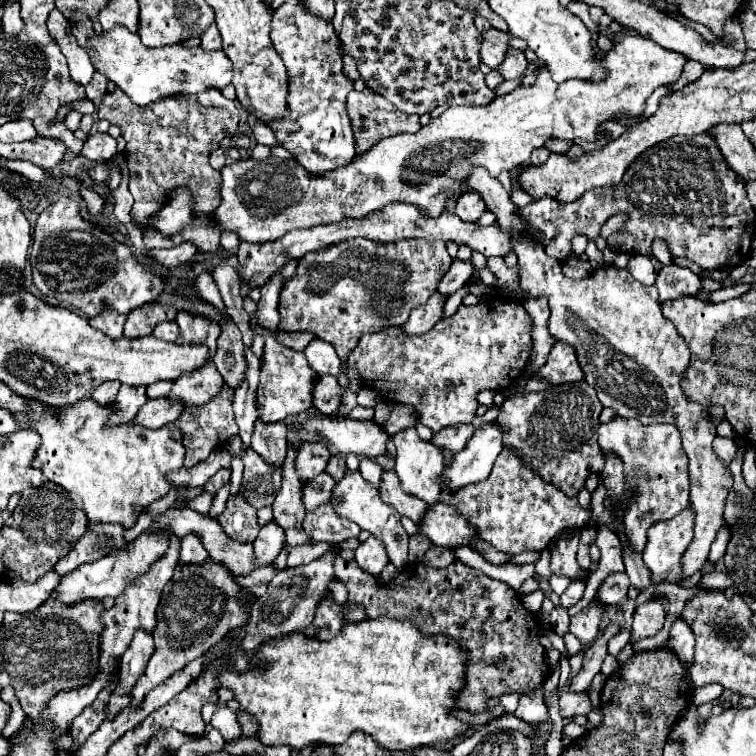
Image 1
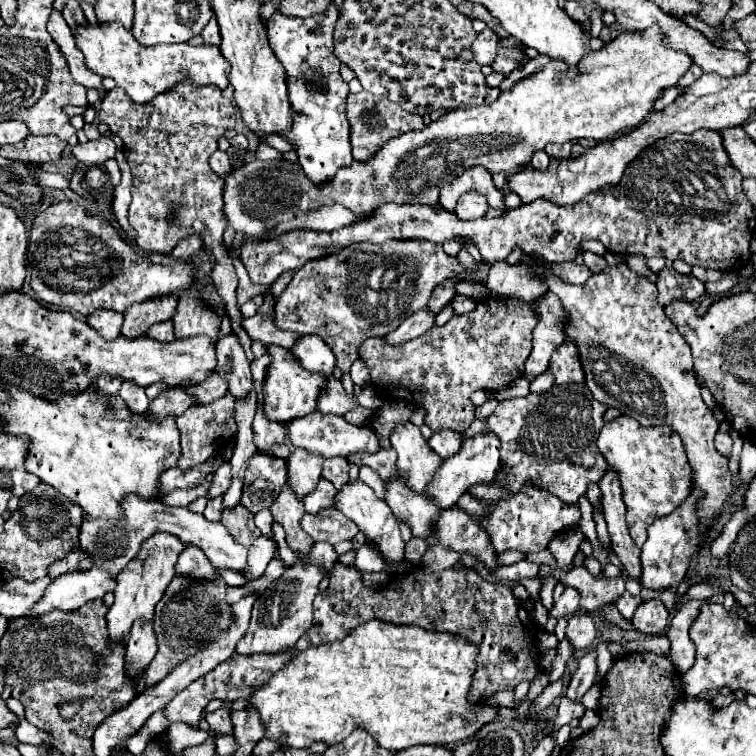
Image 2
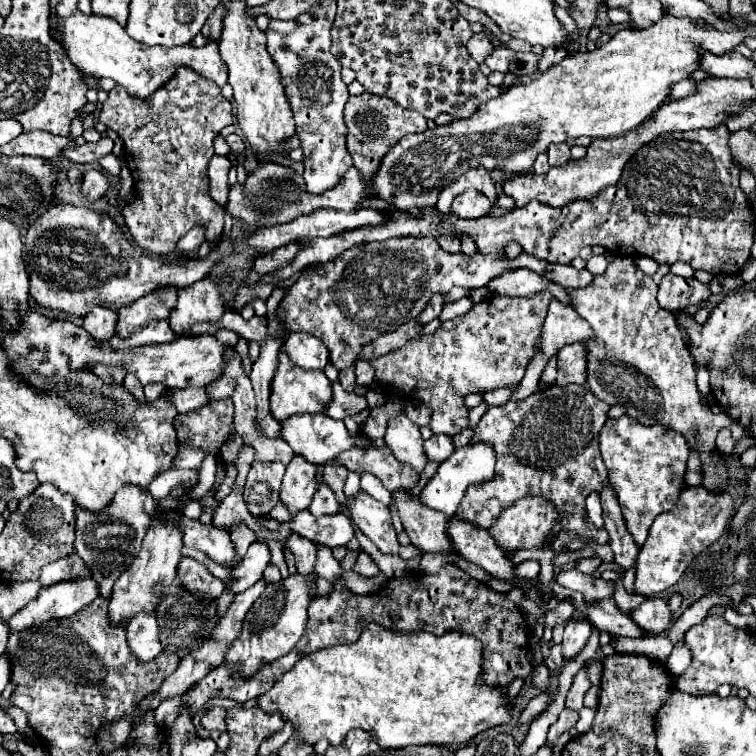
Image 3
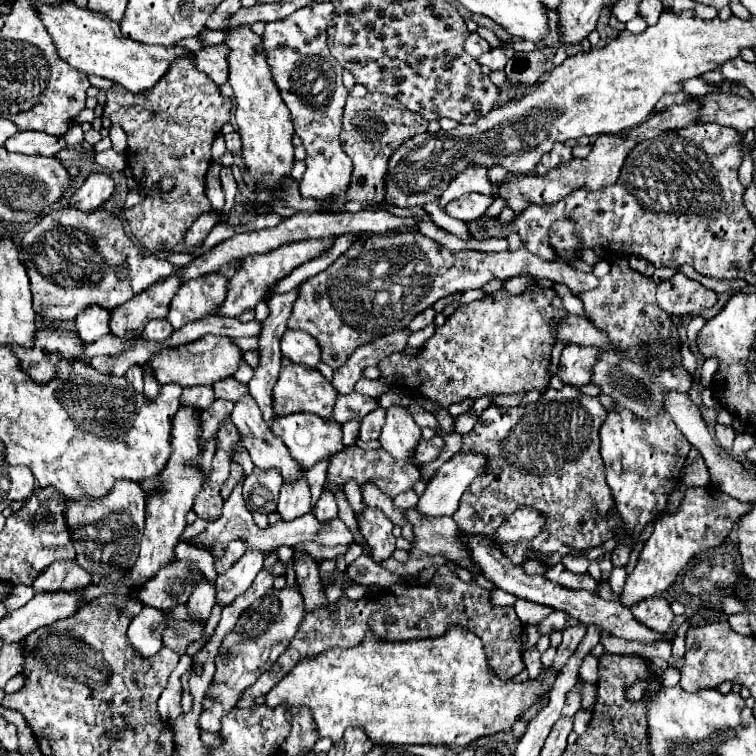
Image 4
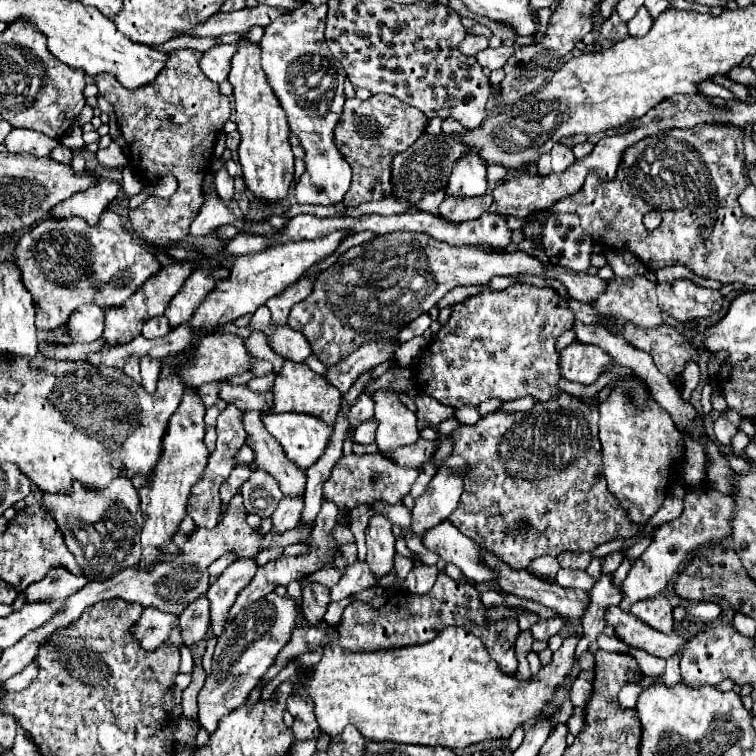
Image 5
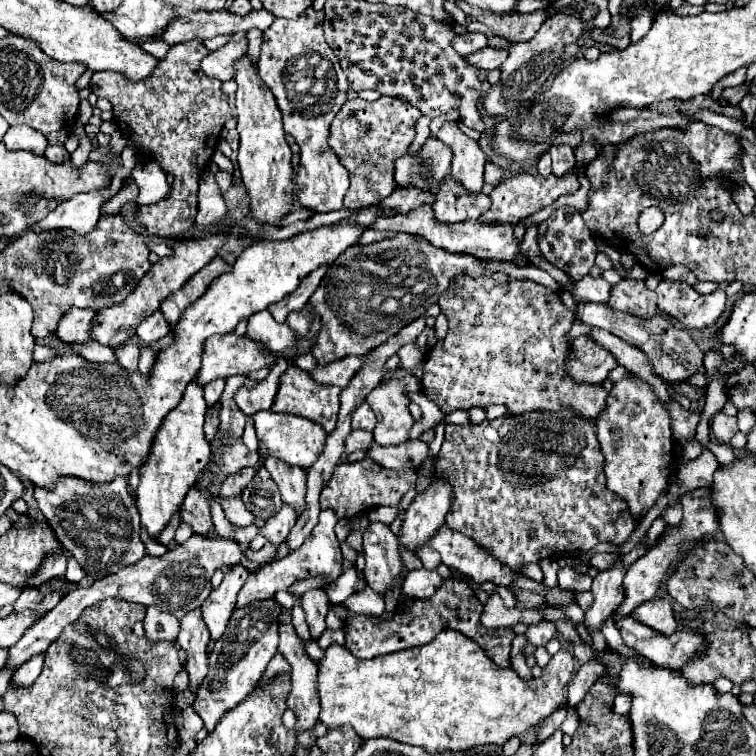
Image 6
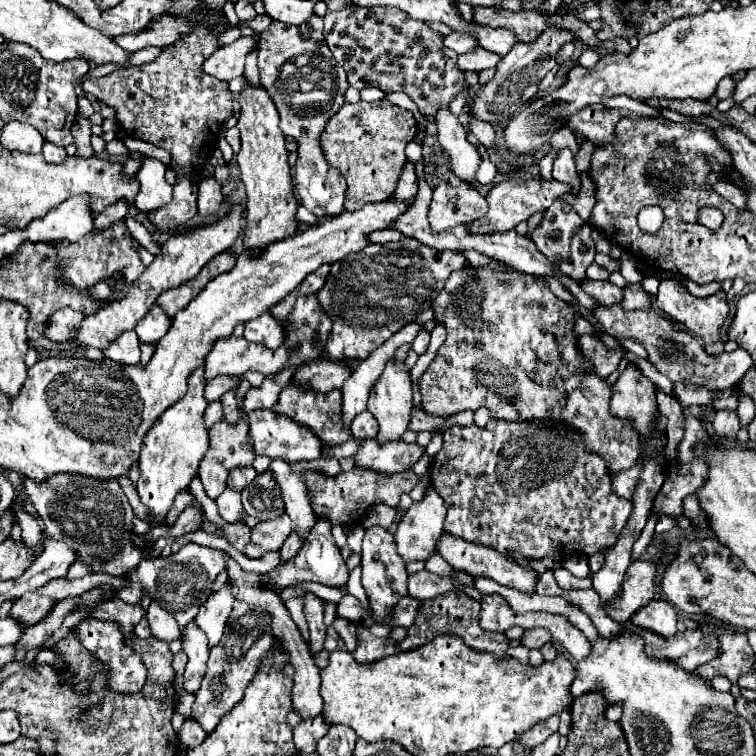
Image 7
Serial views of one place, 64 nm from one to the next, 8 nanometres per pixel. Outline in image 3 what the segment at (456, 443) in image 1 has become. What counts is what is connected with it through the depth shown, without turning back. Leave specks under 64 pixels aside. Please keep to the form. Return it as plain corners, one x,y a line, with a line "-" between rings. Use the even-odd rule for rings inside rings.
438,434
438,436
432,436
430,440
424,442
424,454
428,456
428,460
444,462
452,452
454,452
454,444
452,444
450,436

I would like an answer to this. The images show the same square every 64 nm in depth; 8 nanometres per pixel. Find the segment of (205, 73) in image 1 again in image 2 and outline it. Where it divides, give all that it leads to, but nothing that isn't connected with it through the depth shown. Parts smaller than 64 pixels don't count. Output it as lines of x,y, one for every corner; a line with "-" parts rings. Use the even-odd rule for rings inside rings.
80,24
74,30
76,48
84,54
84,64
94,74
102,78
112,78
126,94
136,100
136,104
144,104
154,96
166,92
180,80
188,78
194,86
214,84
220,90
228,86
228,62
220,54
218,46
202,44
198,48
190,44
158,44
158,46
142,46
136,42
130,30
120,28
120,24

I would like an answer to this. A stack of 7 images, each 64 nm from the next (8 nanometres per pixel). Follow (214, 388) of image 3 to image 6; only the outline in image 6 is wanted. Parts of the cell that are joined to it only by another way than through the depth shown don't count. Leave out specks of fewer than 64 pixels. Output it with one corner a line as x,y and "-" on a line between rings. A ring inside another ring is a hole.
278,358
276,366
270,370
270,374
264,378
264,382
256,384
254,388
240,388
234,396
238,408
246,416
252,416
258,410
268,410
278,392
278,380
286,368
288,368
288,362
284,358

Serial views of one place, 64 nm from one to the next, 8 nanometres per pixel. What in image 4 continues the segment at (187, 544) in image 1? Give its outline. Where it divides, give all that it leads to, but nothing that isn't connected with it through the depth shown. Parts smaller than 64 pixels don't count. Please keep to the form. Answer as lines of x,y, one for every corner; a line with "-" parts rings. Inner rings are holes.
202,578
196,584
196,588
194,588
194,592
192,592
192,596
186,604
188,616
192,620
204,624
210,618
210,612
212,612
212,606
214,606
214,594
216,594
214,584
210,584
206,578

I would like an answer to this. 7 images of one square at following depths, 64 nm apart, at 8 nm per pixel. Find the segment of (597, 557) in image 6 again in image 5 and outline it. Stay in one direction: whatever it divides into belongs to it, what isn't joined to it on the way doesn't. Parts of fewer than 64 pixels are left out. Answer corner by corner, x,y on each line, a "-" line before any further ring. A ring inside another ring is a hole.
614,552
614,554
604,556
604,558
602,558
602,572
604,572
604,574
612,574
612,572
620,566
622,558
624,558
622,552

